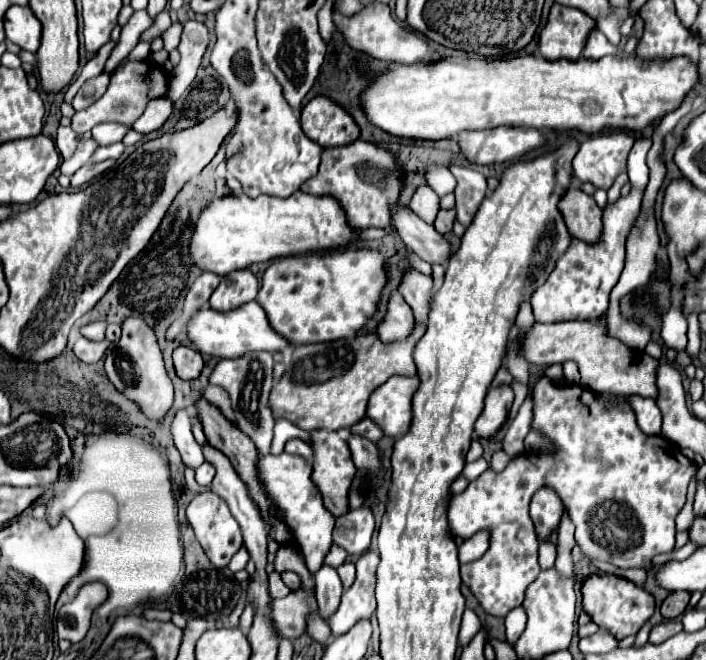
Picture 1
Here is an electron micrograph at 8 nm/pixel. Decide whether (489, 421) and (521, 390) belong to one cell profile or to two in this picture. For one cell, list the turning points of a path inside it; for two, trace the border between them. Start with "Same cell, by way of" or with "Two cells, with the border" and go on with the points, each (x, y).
Two cells, with the border (507, 422), (508, 414), (514, 401), (514, 391), (511, 386)

